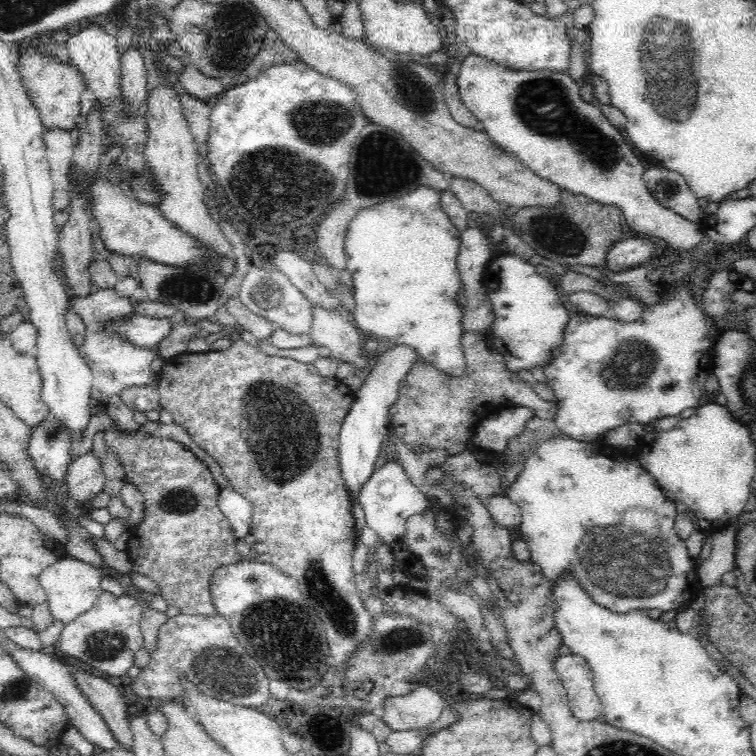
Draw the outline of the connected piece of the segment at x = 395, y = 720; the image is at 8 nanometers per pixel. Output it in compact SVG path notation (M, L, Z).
M428 685L412 686L410 692L406 695L391 696L388 694L382 700L384 708L384 723L393 731L414 730L431 726L447 707L447 702L440 696L440 693L434 691Z

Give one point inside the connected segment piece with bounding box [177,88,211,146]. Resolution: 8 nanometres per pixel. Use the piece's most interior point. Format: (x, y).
(197, 113)

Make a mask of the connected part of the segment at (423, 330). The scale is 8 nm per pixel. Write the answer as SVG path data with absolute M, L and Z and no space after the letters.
M419 186L404 198L388 200L360 210L350 220L344 252L346 268L352 273L354 310L352 322L365 336L370 332L378 340L404 345L416 350L419 360L430 361L432 367L445 376L458 378L464 374L465 358L461 345L464 334L461 324L463 308L456 304L460 292L460 274L456 264L461 244L461 233L452 225L447 212L439 206L440 192L429 186Z

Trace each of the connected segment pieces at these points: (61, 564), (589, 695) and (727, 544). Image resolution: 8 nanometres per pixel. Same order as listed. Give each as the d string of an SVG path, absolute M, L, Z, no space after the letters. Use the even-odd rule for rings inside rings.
M70 556L61 558L49 568L40 573L39 582L47 596L50 613L55 620L65 624L85 614L96 603L102 592L101 581L103 574L91 564L86 564Z
M560 655L554 660L553 668L563 682L575 719L589 722L603 715L601 700L593 689L592 669L583 656Z
M717 526L717 533L709 537L712 542L711 552L707 559L697 563L698 585L712 588L722 582L723 574L735 568L736 530Z

